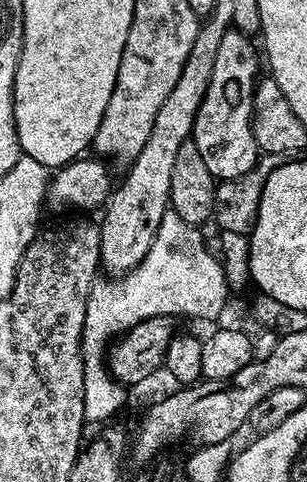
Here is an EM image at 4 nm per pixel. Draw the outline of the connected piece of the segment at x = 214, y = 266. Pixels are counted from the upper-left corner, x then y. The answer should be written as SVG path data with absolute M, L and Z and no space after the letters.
M168 211L161 219L161 227L153 239L153 247L149 247L149 255L137 263L129 272L122 274L121 279L96 280L87 300L87 314L83 324L83 370L85 371L85 418L91 421L107 421L126 399L128 390L120 385L111 375L105 360L109 346L116 339L128 333L134 325L145 319L154 317L215 317L227 305L227 276L223 274L220 258L207 250L203 237L196 226L185 223L181 215Z

